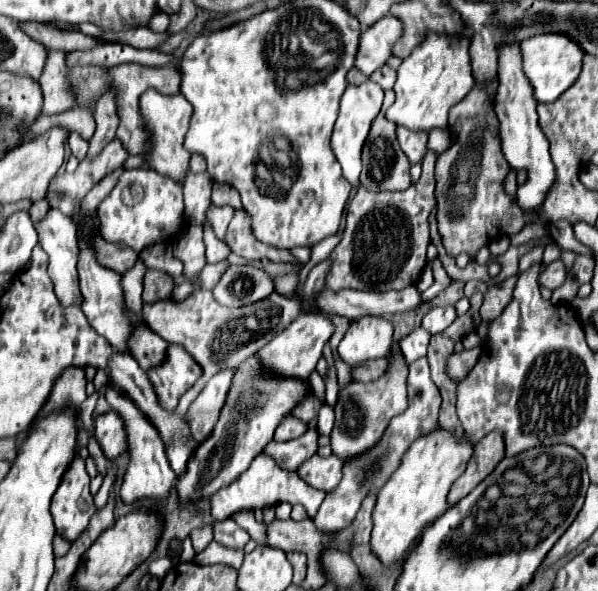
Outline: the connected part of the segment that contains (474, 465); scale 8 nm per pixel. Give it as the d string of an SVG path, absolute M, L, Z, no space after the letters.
M489 433L479 443L475 443L475 453L465 469L465 473L453 483L449 491L449 507L457 505L463 497L467 497L505 457L505 439L501 433Z

